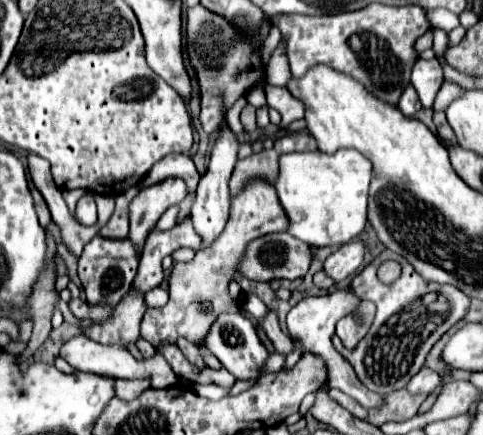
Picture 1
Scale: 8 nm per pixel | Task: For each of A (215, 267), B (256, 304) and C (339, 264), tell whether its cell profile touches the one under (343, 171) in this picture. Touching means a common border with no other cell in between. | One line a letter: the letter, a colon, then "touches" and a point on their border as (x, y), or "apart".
A: touches (282, 207)
B: apart
C: touches (348, 241)

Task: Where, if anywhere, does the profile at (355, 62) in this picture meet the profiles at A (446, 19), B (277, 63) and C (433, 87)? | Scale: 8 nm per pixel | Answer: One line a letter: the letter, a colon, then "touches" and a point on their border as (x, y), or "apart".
A: touches (428, 19)
B: touches (287, 56)
C: touches (411, 70)

